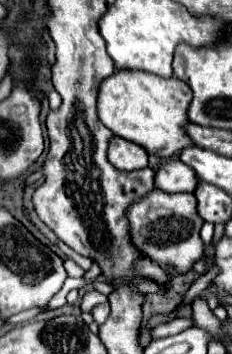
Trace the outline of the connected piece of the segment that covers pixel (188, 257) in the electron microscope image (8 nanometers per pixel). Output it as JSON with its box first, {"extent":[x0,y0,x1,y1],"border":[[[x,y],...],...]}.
{"extent":[128,190,204,272],"border":[[[154,190],[152,194],[148,194],[148,198],[142,198],[140,202],[134,202],[130,206],[128,218],[132,222],[134,246],[160,266],[172,262],[172,266],[176,266],[180,272],[188,272],[204,252],[204,242],[200,238],[204,220],[196,210],[194,194],[168,194],[162,190]]]}

